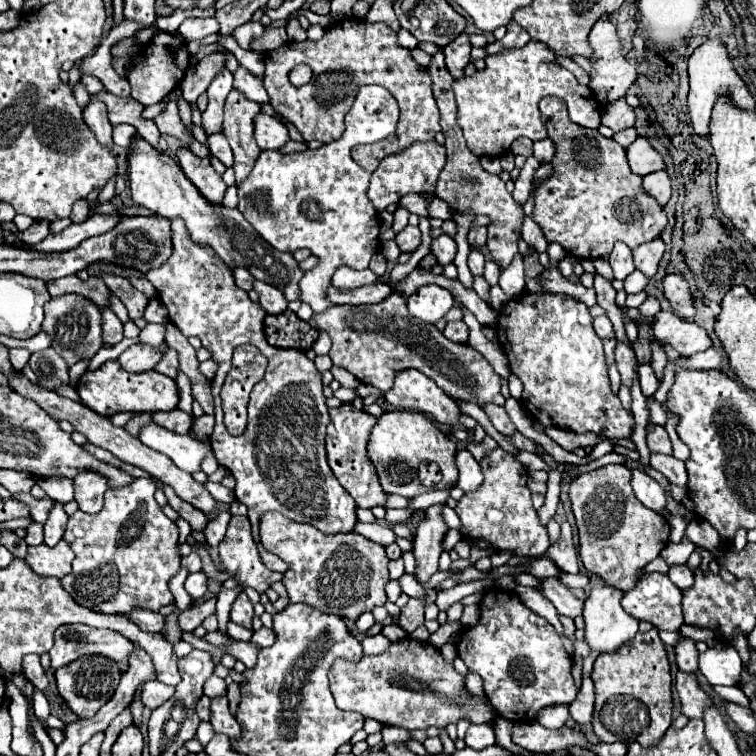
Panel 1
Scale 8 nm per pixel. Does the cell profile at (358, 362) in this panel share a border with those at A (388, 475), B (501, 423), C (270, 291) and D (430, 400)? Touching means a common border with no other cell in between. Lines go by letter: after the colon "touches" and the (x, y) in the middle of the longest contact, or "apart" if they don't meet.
A: apart
B: touches (492, 402)
C: apart
D: touches (424, 375)

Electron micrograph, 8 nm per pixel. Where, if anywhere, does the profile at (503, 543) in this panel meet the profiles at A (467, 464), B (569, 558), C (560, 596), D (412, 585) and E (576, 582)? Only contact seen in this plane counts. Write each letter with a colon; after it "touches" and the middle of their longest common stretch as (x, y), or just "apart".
A: touches (482, 480)
B: touches (545, 549)
C: apart
D: apart
E: apart

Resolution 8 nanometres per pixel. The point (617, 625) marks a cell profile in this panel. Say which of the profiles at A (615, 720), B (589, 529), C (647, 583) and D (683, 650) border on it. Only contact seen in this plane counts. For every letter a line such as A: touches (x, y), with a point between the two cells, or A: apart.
A: touches (620, 646)
B: touches (612, 586)
C: touches (626, 610)
D: apart

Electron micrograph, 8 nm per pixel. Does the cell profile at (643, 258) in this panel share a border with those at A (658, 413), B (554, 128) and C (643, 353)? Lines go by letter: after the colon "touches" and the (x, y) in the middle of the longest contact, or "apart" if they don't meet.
A: apart
B: touches (645, 242)
C: apart

